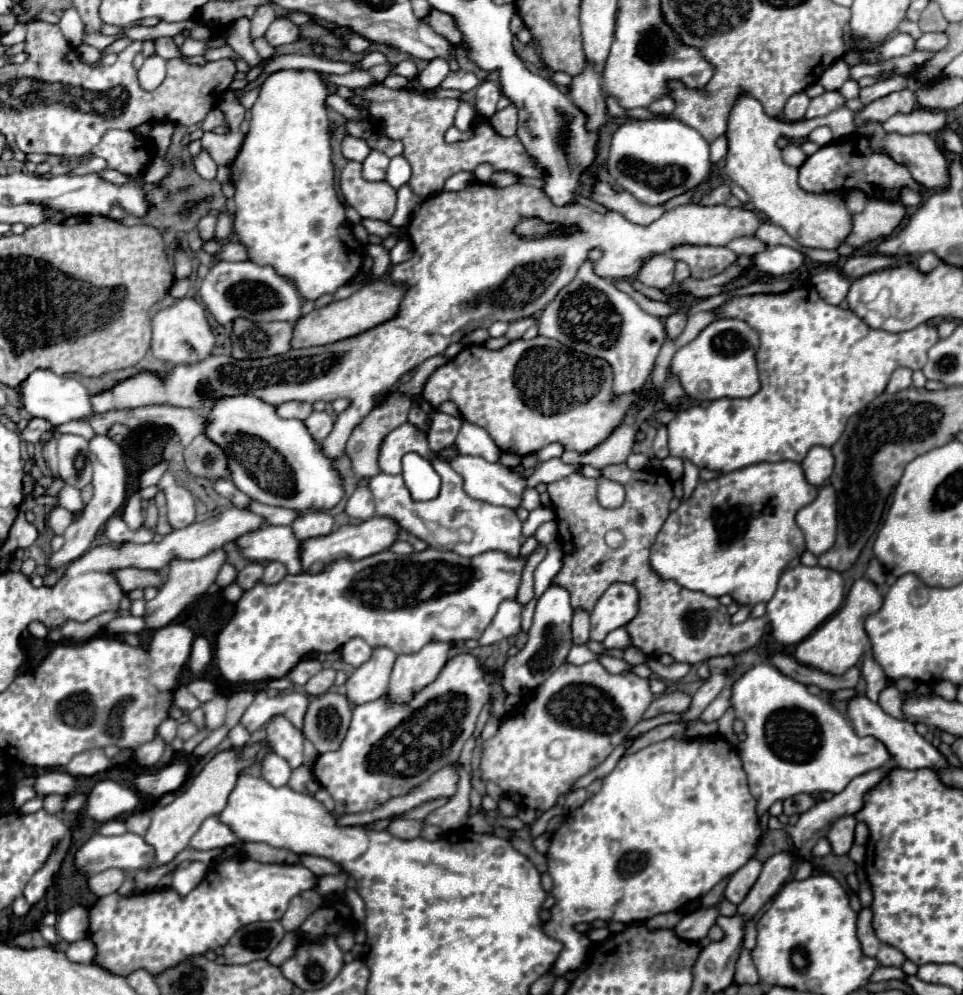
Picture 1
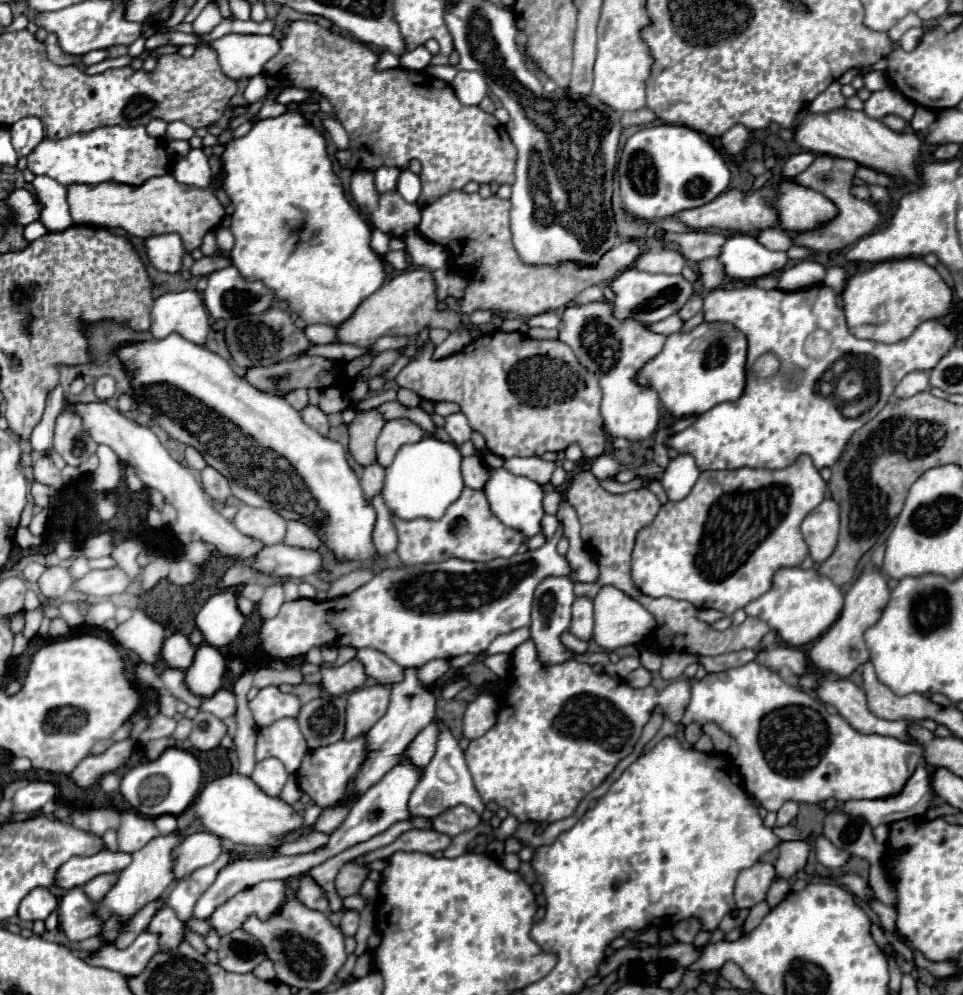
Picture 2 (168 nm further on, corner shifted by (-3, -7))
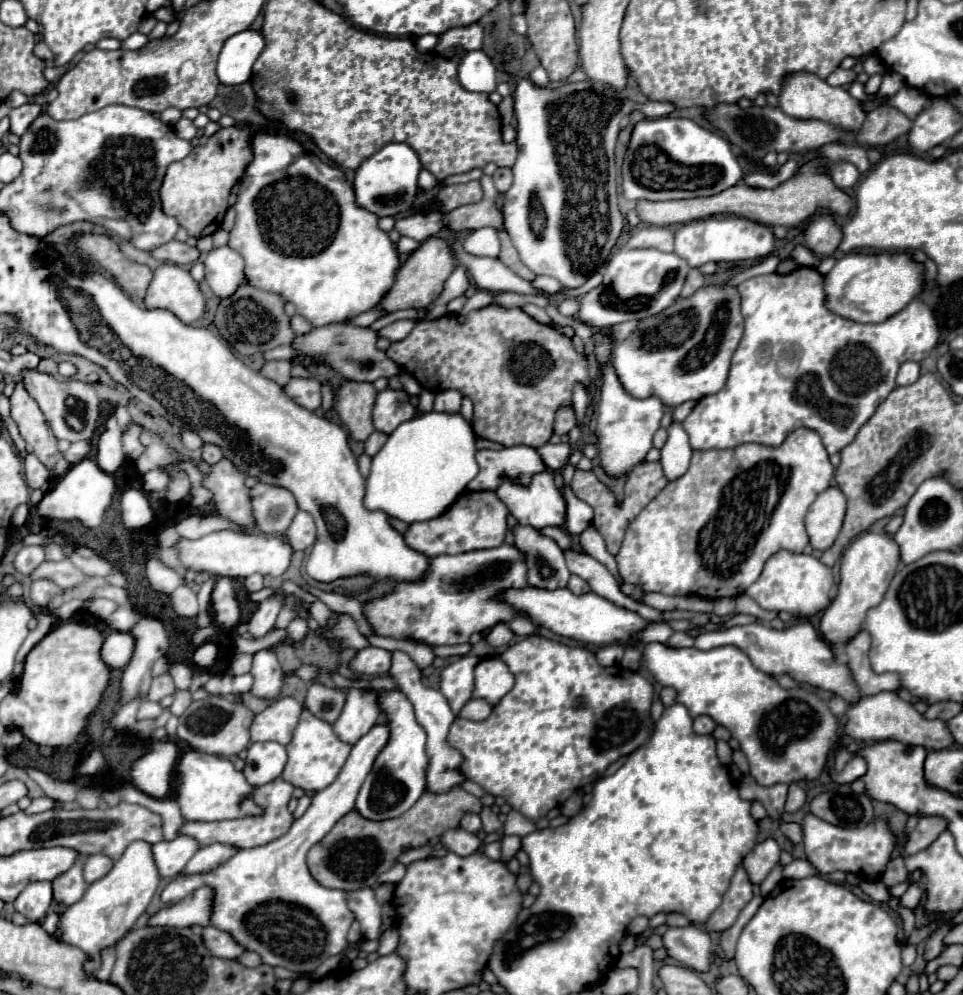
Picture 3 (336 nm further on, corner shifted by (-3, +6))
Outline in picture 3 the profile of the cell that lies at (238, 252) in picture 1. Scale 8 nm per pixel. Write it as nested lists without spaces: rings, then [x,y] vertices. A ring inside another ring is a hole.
[[[178,240],[166,242],[164,246],[158,246],[156,250],[150,250],[148,254],[152,258],[160,260],[160,262],[172,262],[172,264],[178,264],[178,266],[188,266],[188,264],[192,264],[200,258],[198,248],[192,248],[192,246],[188,246],[184,242],[178,242]]]

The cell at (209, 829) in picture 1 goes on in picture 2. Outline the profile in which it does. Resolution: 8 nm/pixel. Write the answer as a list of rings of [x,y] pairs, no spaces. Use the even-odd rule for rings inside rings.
[[[198,831],[186,837],[180,843],[180,847],[174,851],[176,879],[184,879],[198,867],[214,863],[220,857],[220,853],[224,853],[224,845],[218,835],[212,835],[208,831]]]

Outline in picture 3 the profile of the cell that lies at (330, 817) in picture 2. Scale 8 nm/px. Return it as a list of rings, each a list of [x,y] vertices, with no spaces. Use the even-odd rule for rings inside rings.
[[[374,726],[352,746],[338,778],[312,796],[312,806],[302,818],[294,820],[282,838],[260,848],[238,850],[210,872],[178,874],[164,886],[160,900],[164,904],[176,904],[198,888],[210,886],[214,892],[210,926],[232,934],[244,950],[260,954],[262,962],[270,966],[282,966],[292,972],[314,972],[326,958],[344,952],[348,948],[348,928],[354,922],[354,914],[348,908],[348,892],[320,886],[308,872],[306,852],[354,808],[358,790],[386,742],[388,726]]]

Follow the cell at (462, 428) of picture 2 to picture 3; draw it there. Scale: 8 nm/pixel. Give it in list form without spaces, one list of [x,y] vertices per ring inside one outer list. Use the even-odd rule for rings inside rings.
[[[442,390],[436,394],[434,410],[454,414],[460,410],[460,402],[462,402],[462,394],[458,390]]]

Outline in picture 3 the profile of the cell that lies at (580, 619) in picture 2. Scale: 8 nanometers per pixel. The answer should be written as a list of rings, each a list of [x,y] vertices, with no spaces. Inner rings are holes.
[[[574,574],[568,580],[568,590],[572,590],[574,594],[586,594],[586,592],[590,592],[588,584],[580,576],[574,576]]]

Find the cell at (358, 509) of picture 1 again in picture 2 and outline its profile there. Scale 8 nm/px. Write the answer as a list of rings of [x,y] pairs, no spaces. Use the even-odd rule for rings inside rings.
[[[378,463],[366,467],[360,483],[362,483],[362,491],[364,491],[364,501],[372,503],[372,499],[376,495],[380,495],[380,491],[384,489],[384,469]]]

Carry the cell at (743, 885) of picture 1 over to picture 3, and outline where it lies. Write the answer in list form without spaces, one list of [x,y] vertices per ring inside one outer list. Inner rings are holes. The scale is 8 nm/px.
[[[766,838],[764,842],[758,842],[744,858],[744,868],[754,884],[760,884],[770,870],[778,864],[780,860],[780,846],[776,844],[774,838]]]

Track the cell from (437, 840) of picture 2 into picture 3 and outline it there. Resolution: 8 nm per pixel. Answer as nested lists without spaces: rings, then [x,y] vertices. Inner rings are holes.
[[[456,828],[456,830],[450,830],[442,836],[442,844],[454,852],[454,854],[460,854],[460,856],[470,856],[474,852],[480,850],[482,846],[482,840],[476,836],[476,834],[470,834],[462,828]]]

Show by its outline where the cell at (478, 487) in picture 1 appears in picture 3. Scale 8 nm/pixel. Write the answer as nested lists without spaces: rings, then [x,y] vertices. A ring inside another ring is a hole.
[[[552,472],[536,474],[528,488],[504,482],[496,490],[498,498],[506,504],[508,512],[524,526],[546,528],[562,526],[566,520],[566,502],[562,492],[554,486]]]

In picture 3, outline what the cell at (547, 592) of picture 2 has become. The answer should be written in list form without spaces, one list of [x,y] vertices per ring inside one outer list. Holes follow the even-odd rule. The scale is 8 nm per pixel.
[[[516,524],[512,534],[514,546],[526,556],[528,584],[546,590],[564,588],[570,578],[564,550],[552,538],[540,534],[540,530],[532,526]]]

